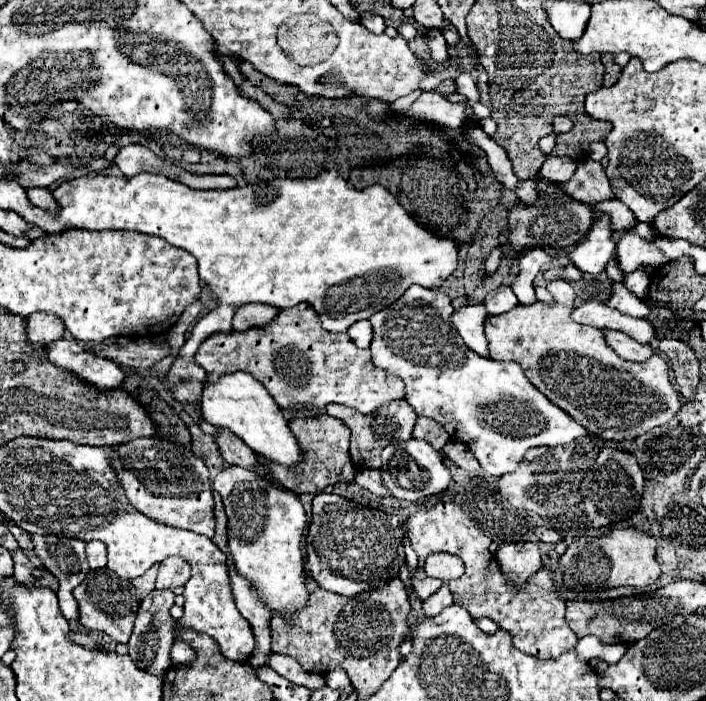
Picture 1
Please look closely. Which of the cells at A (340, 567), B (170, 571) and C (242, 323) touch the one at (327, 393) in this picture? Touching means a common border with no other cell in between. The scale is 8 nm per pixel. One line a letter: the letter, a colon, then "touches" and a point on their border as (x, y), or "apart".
A: apart
B: apart
C: touches (257, 326)

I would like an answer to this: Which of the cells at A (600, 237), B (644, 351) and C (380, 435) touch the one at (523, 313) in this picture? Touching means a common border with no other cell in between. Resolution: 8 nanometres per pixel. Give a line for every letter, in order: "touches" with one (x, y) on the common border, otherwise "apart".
A: touches (560, 278)
B: touches (618, 354)
C: apart

